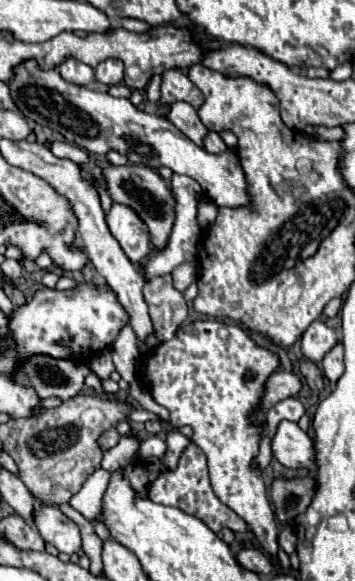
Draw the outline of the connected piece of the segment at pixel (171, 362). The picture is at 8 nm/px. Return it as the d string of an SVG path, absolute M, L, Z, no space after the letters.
M197 320L185 324L171 340L159 344L155 352L145 362L145 374L143 384L151 392L153 400L161 406L165 406L171 412L169 422L173 428L191 426L193 428L193 442L205 452L207 464L209 464L209 478L211 486L217 494L217 498L227 504L233 512L237 512L247 528L255 534L261 548L277 560L277 522L275 514L269 506L265 484L261 478L261 472L251 466L253 456L259 450L259 438L261 428L249 424L249 416L255 414L259 408L259 398L263 390L263 382L277 370L277 356L261 346L257 346L247 330L243 330L237 324L223 324L219 320Z

